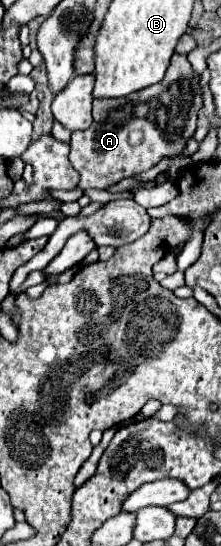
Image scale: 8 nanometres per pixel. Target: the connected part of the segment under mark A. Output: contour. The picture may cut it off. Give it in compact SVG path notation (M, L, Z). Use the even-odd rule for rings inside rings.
M173 55L167 75L155 87L147 87L137 91L135 95L127 95L127 99L95 99L93 103L93 125L85 131L73 131L71 135L71 153L69 161L81 175L81 189L95 187L95 189L109 189L111 185L119 183L125 177L135 177L143 171L155 167L165 155L175 155L185 151L187 139L195 133L197 127L197 113L201 109L201 85L199 75L193 71L191 63L183 55ZM183 83L183 93L173 89L173 85Z

